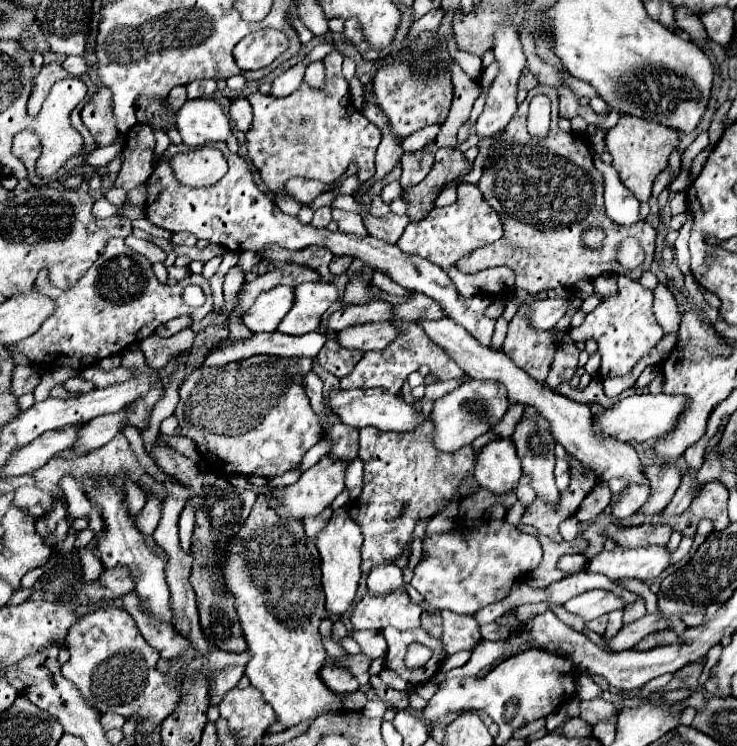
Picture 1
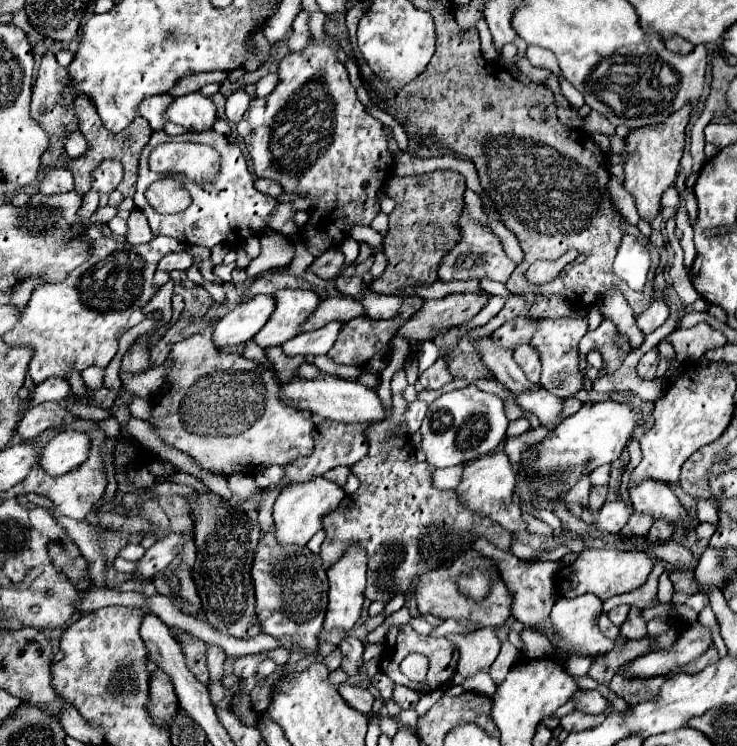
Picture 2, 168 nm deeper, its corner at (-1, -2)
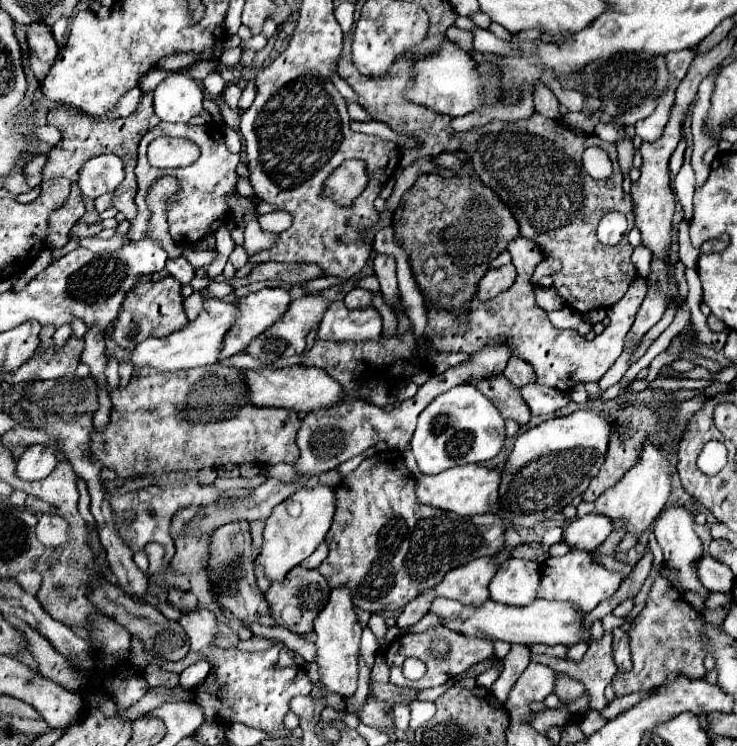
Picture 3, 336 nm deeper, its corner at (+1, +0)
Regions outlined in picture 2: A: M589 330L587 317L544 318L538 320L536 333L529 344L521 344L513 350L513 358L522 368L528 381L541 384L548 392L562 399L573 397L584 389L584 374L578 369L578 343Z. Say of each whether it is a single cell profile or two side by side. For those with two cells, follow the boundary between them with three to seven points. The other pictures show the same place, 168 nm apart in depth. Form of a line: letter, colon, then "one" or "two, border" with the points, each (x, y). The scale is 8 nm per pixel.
A: two, border (529, 344), (539, 354), (541, 364), (539, 383)

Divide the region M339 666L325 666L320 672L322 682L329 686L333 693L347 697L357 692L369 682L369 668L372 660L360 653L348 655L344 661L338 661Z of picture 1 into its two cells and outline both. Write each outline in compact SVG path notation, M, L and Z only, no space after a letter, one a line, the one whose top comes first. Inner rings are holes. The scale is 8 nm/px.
M362 653L356 656L348 655L344 661L338 661L338 664L340 667L348 668L361 686L369 682L369 668L372 664L371 658L364 656Z
M325 666L320 672L322 682L329 686L333 693L347 697L361 688L357 678L348 668L340 666Z

